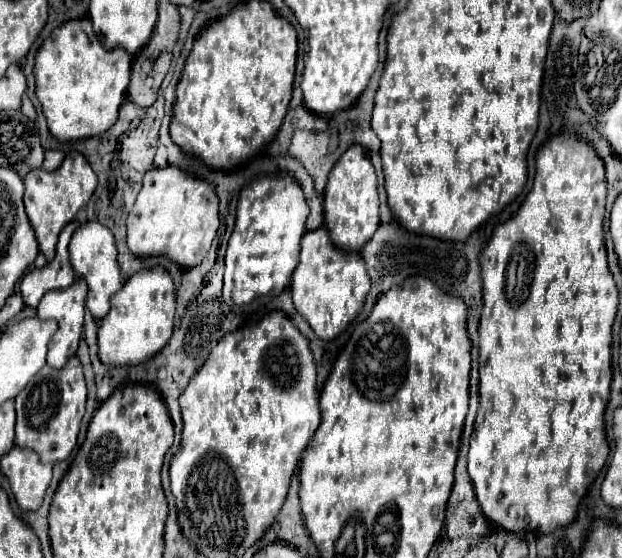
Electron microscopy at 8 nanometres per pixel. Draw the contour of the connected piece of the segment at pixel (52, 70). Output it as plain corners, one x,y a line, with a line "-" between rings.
68,21
60,29
56,29
40,47
36,53
36,95
40,99
42,111
48,121
50,133
58,141
78,141
78,139
88,139
94,135
100,135
108,131
116,119
118,119
118,109
124,103
126,97
126,87
130,81
130,67
132,67
132,55
126,53
124,49
114,49
106,51
94,31
92,25
84,21

